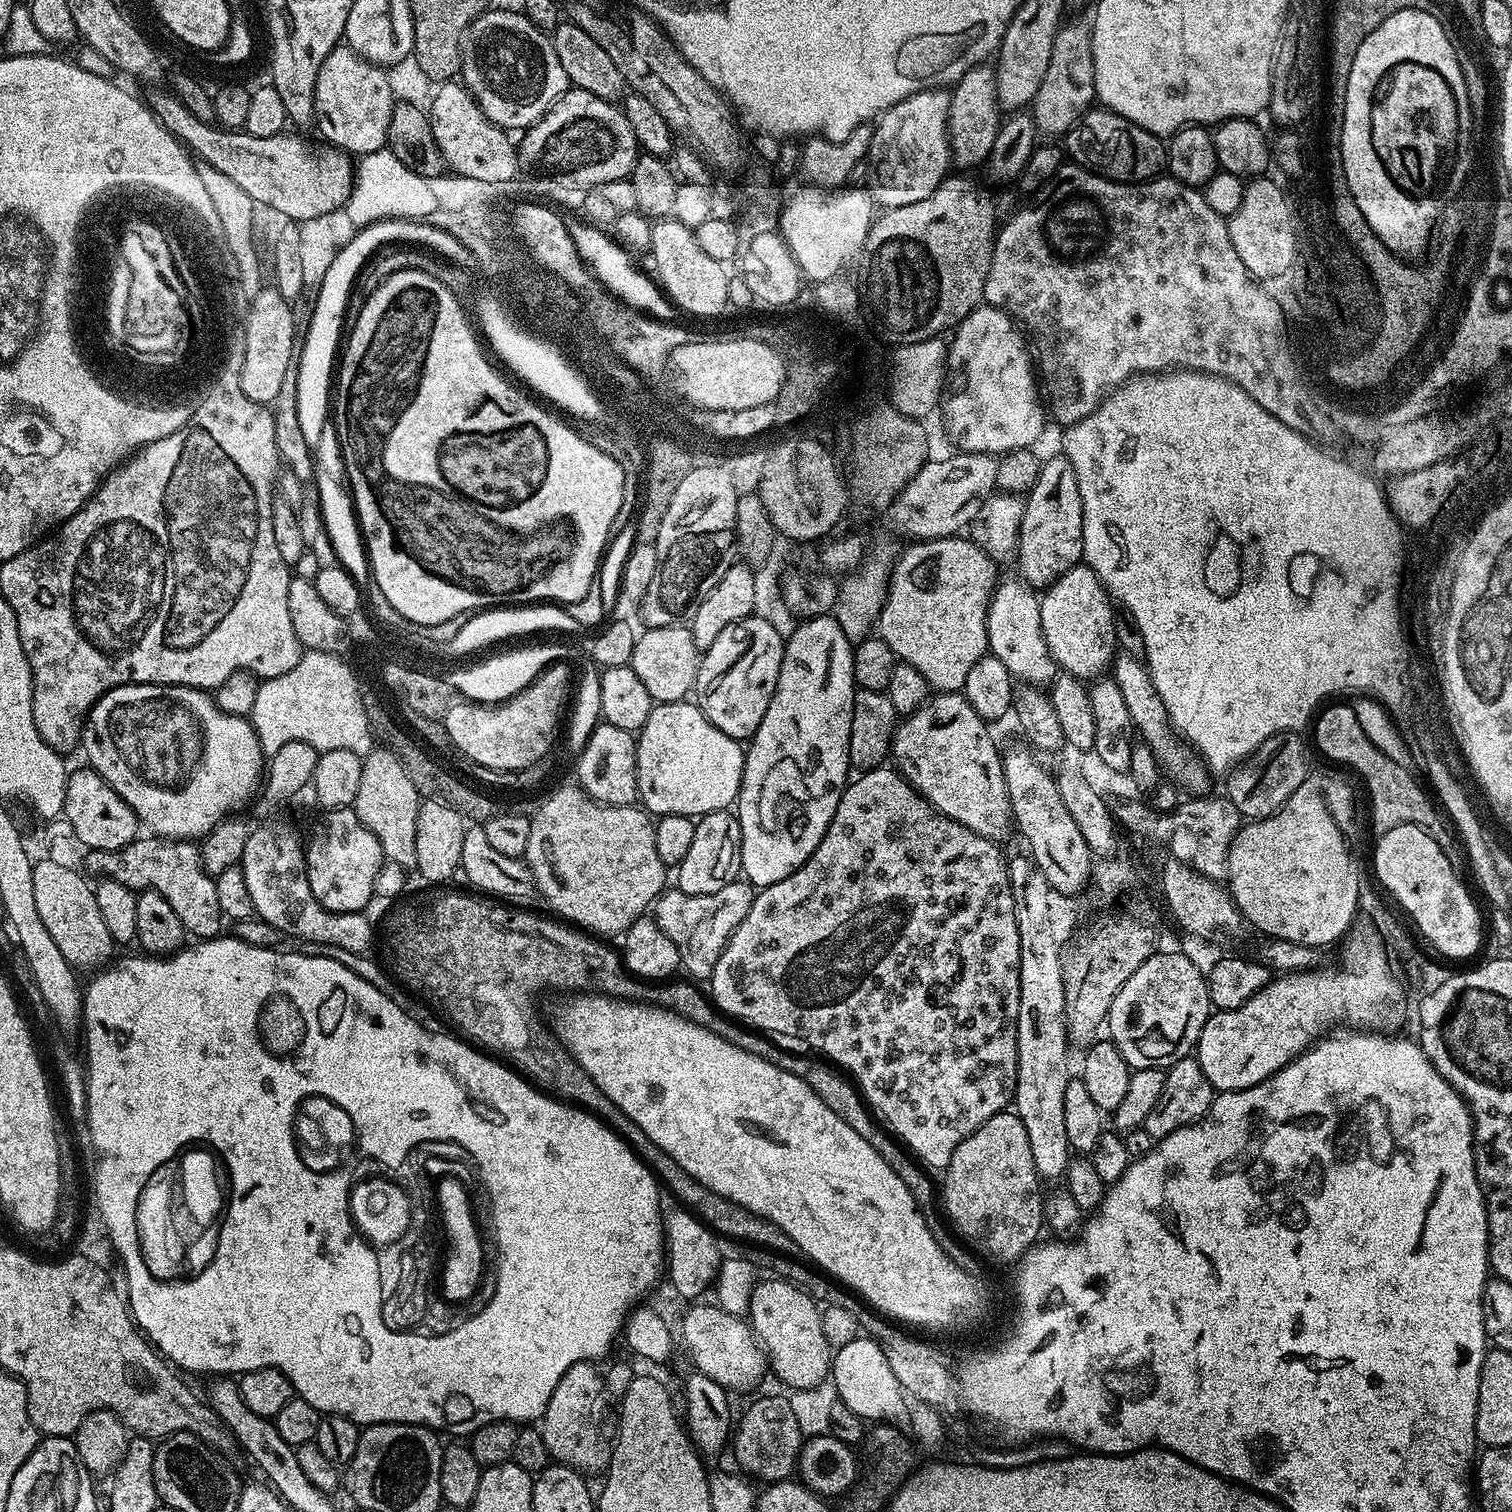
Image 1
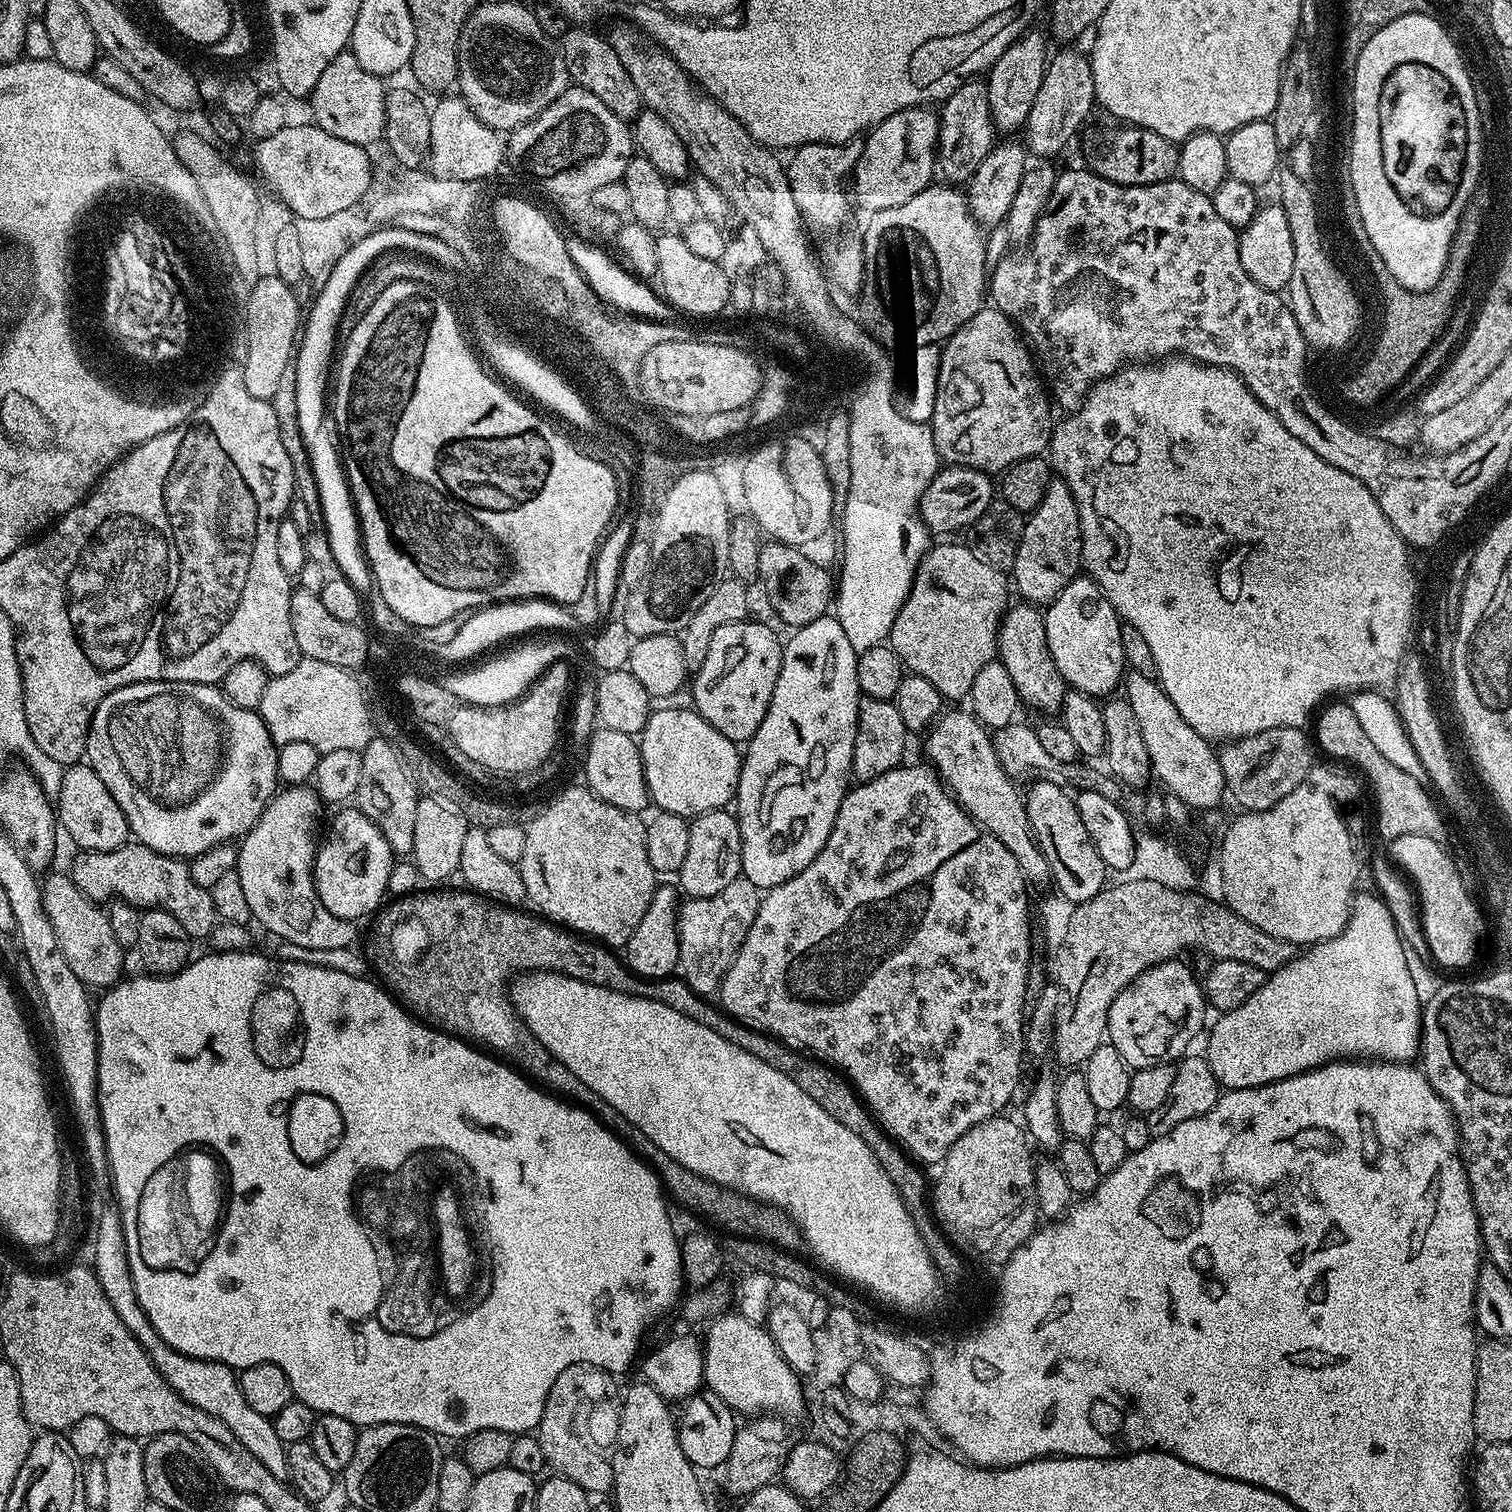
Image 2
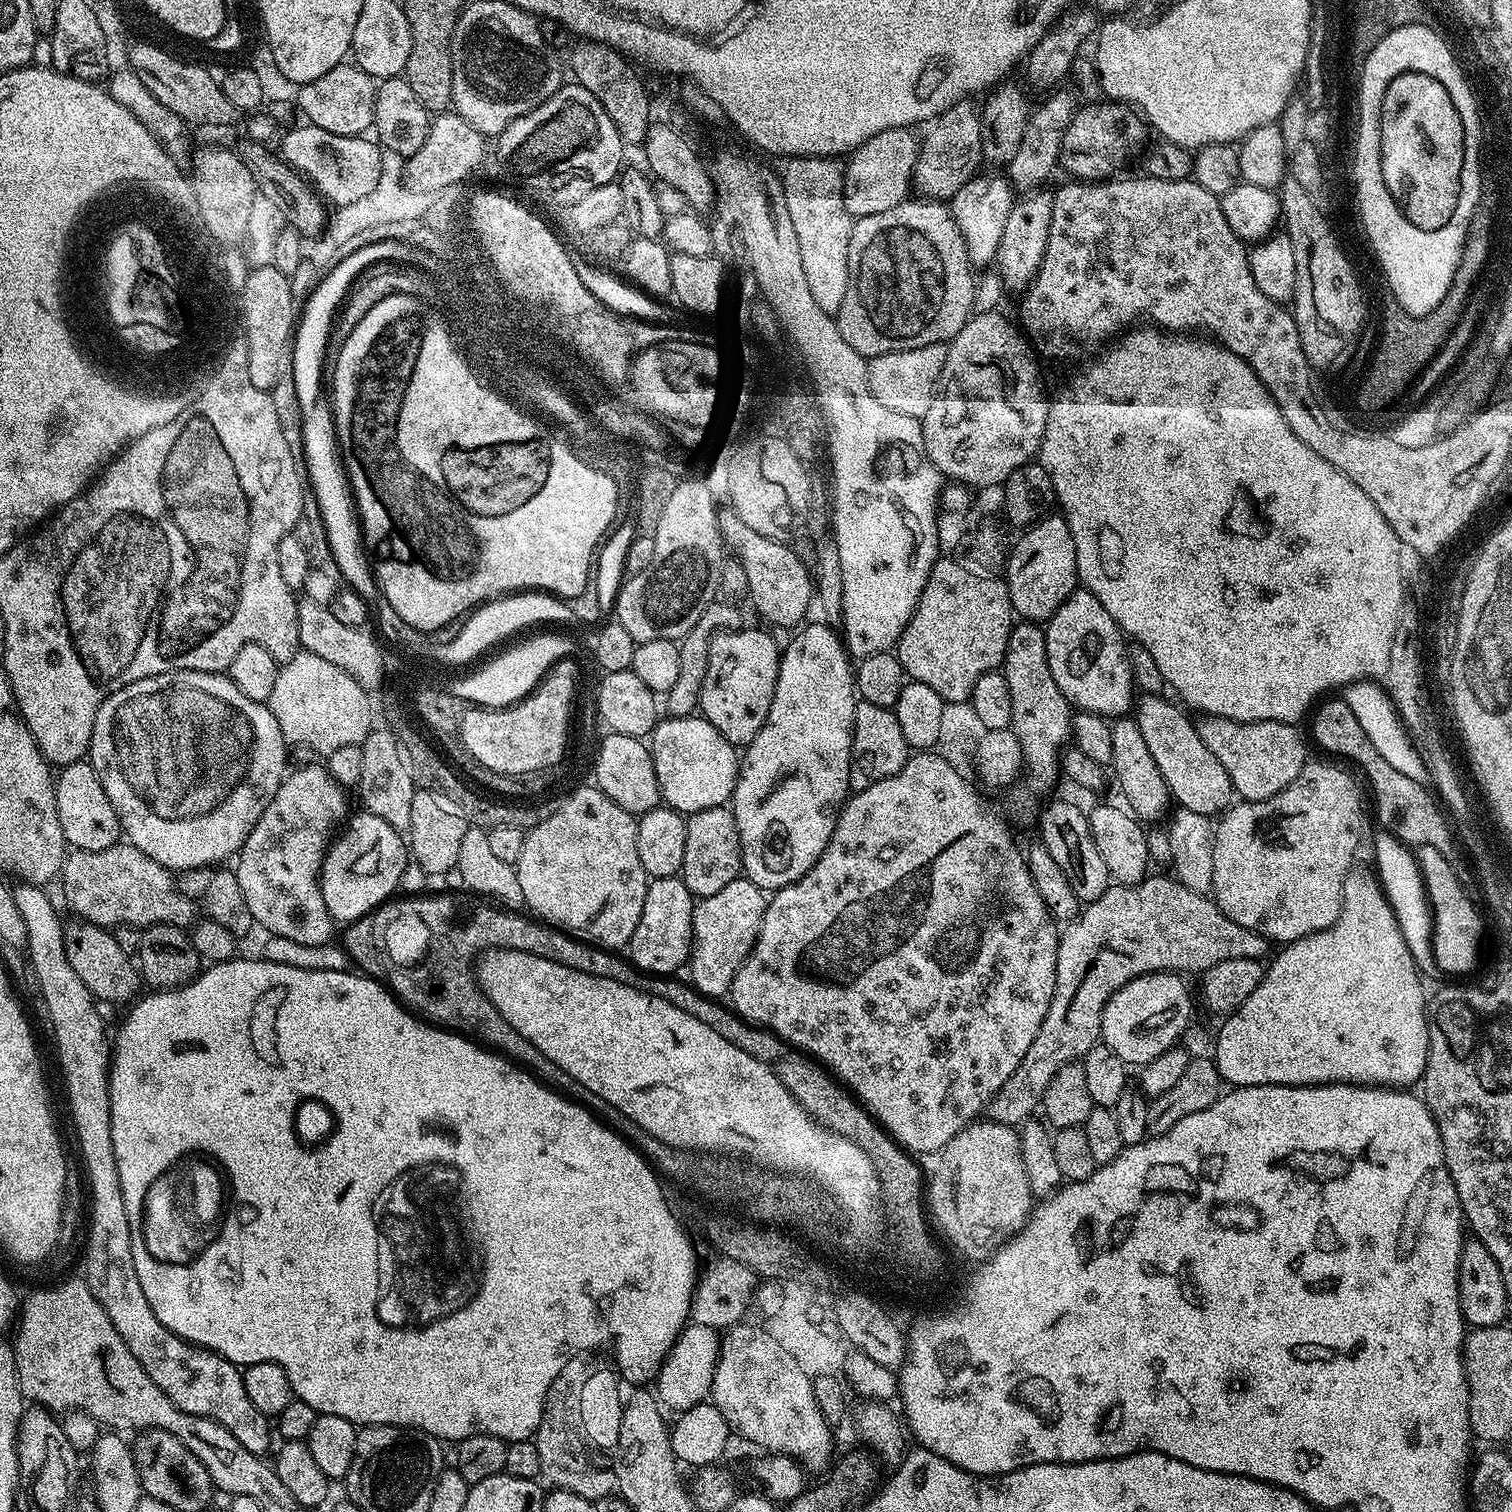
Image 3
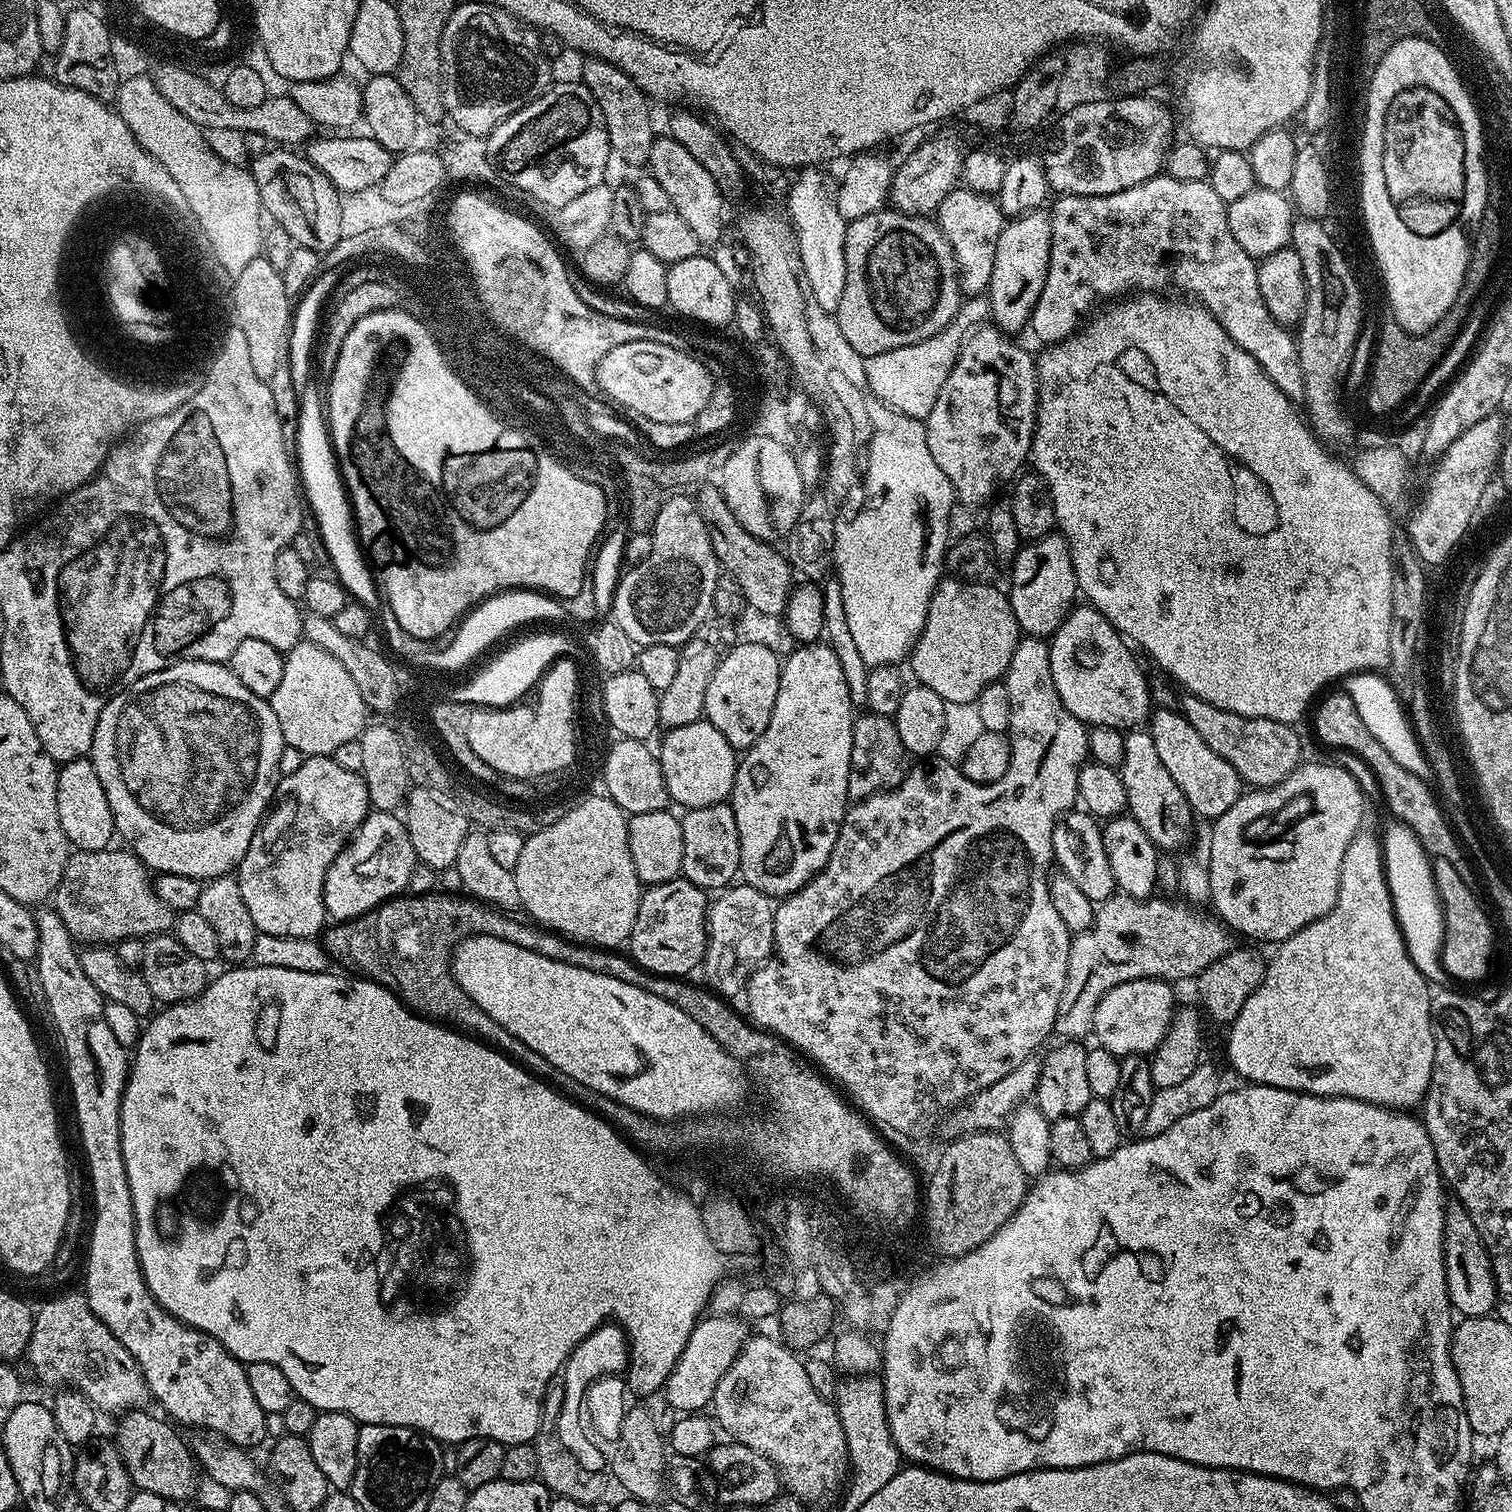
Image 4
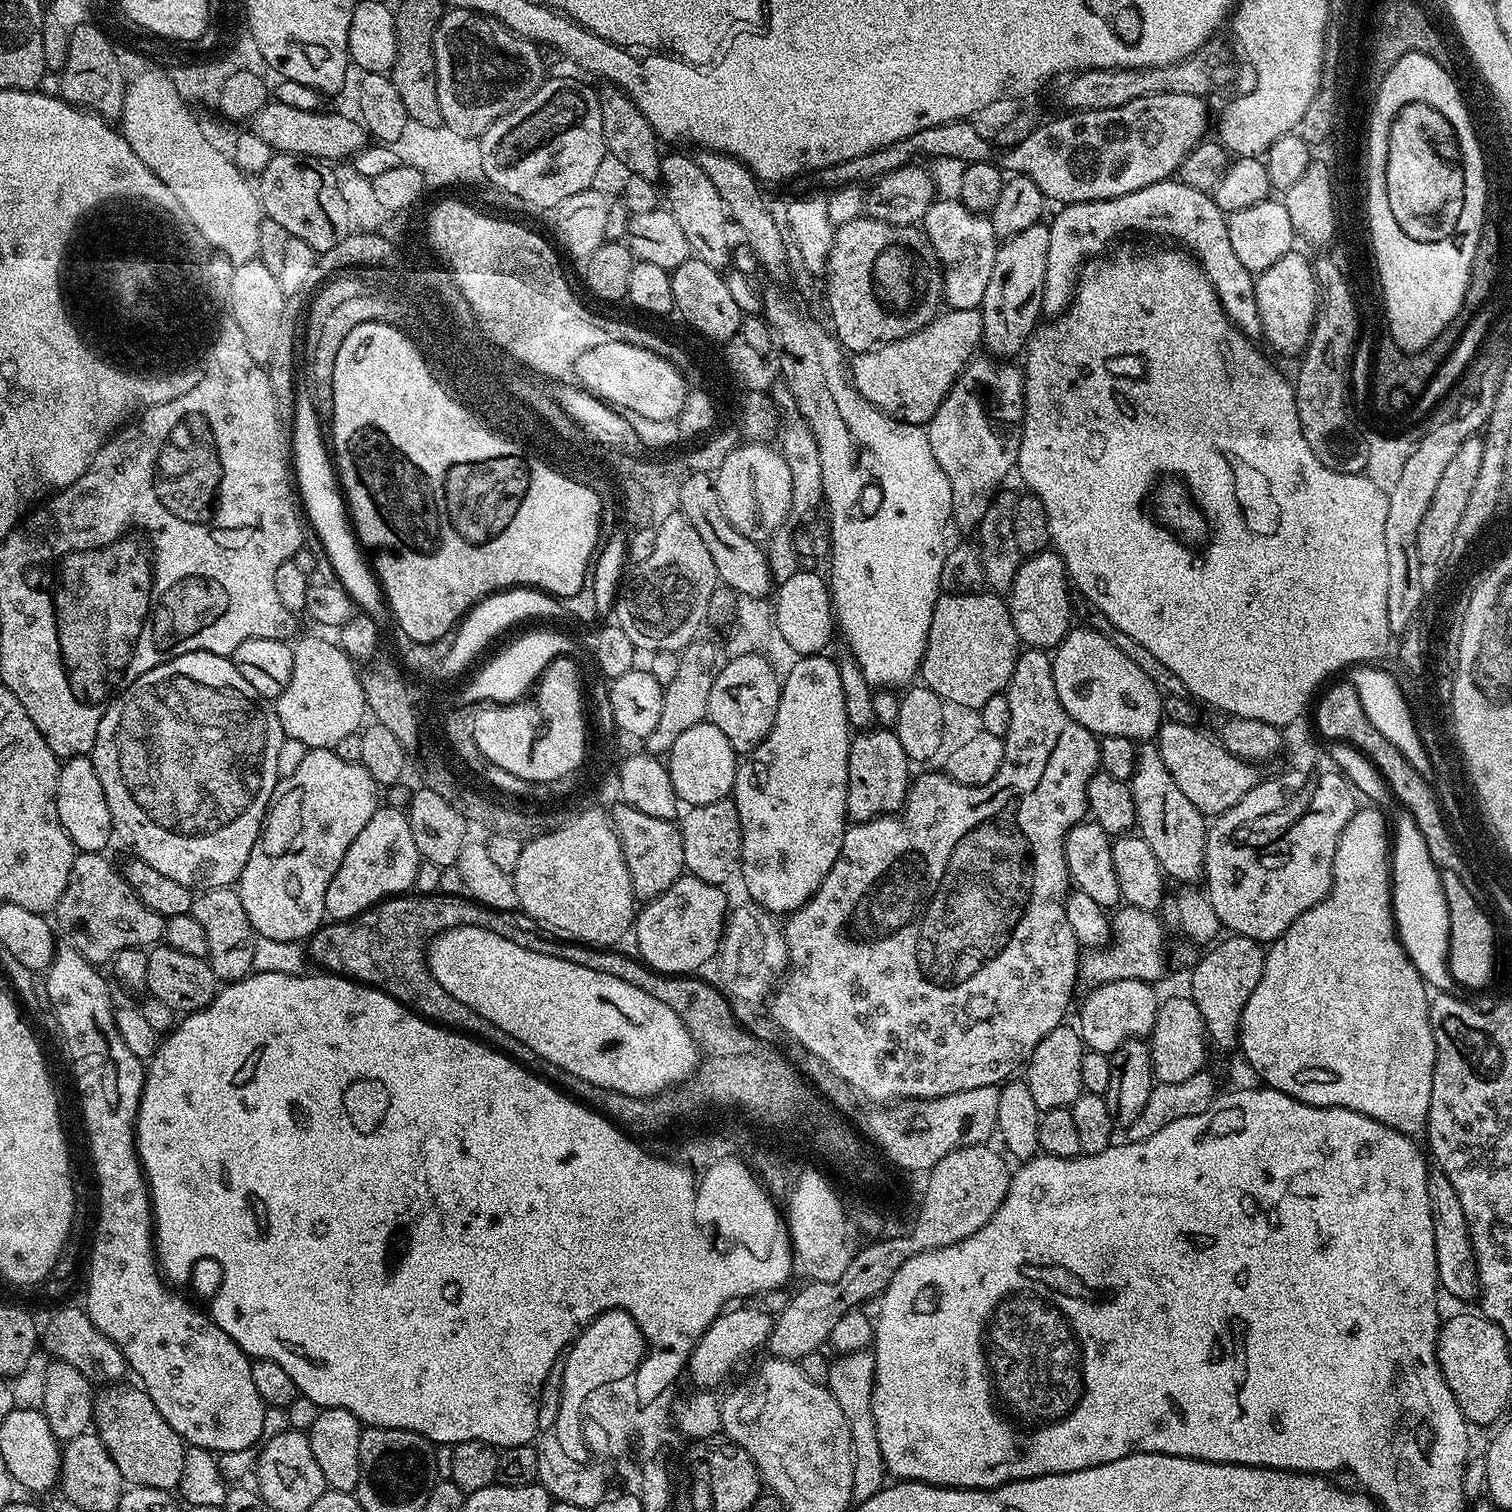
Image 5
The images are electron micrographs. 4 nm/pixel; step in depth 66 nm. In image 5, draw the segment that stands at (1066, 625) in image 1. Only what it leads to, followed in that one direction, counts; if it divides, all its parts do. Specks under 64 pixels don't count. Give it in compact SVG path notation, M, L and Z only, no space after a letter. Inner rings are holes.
M1073 626L1068 629L1066 638L1054 649L1054 655L1050 660L1052 670L1052 681L1054 690L1058 694L1058 702L1086 730L1090 730L1097 737L1117 736L1127 738L1133 742L1148 742L1160 731L1162 721L1165 719L1163 710L1164 696L1150 682L1114 642L1110 642L1102 634L1098 634L1094 629L1087 626Z

